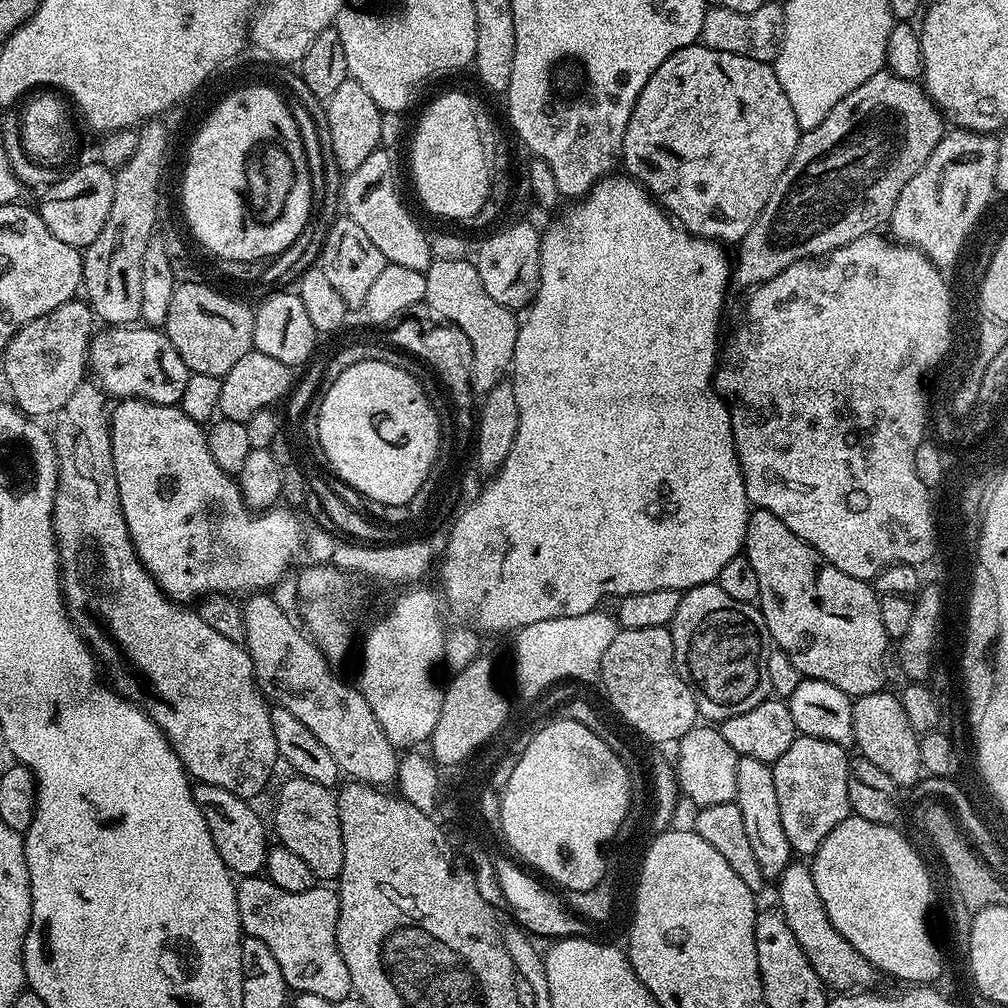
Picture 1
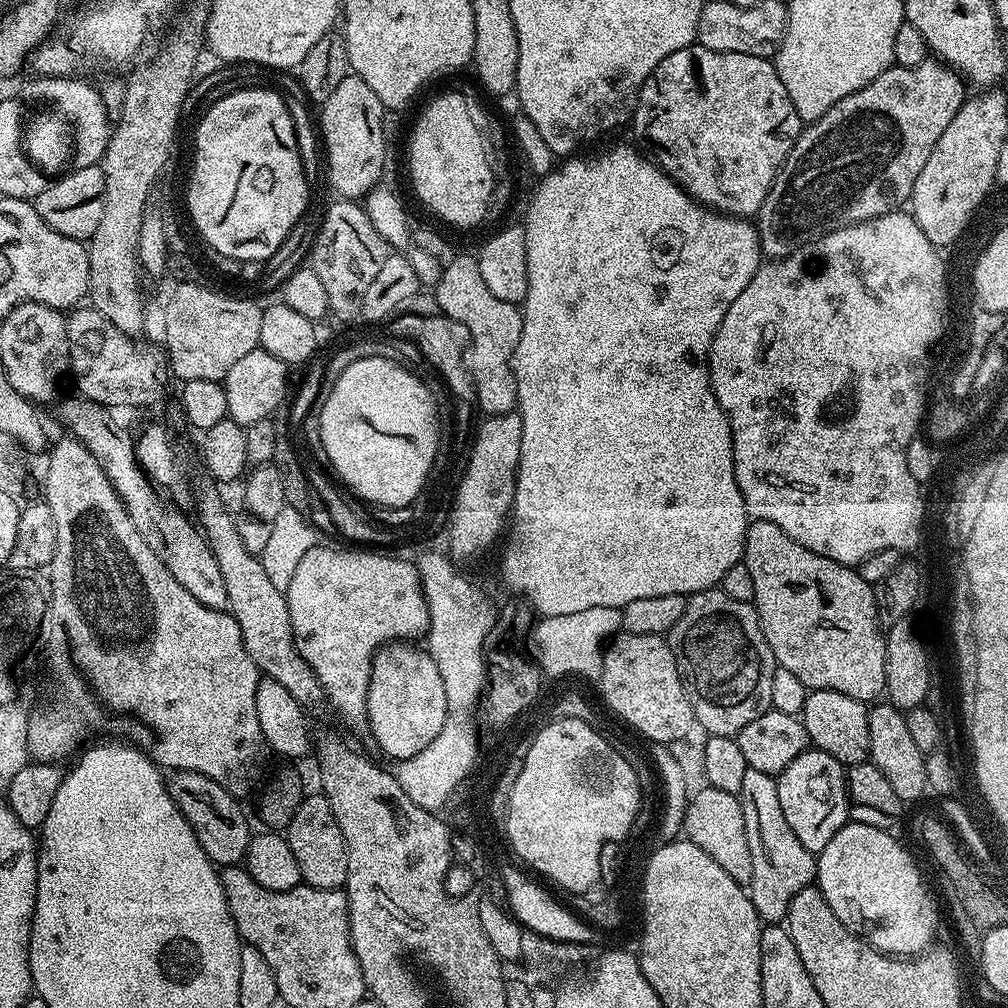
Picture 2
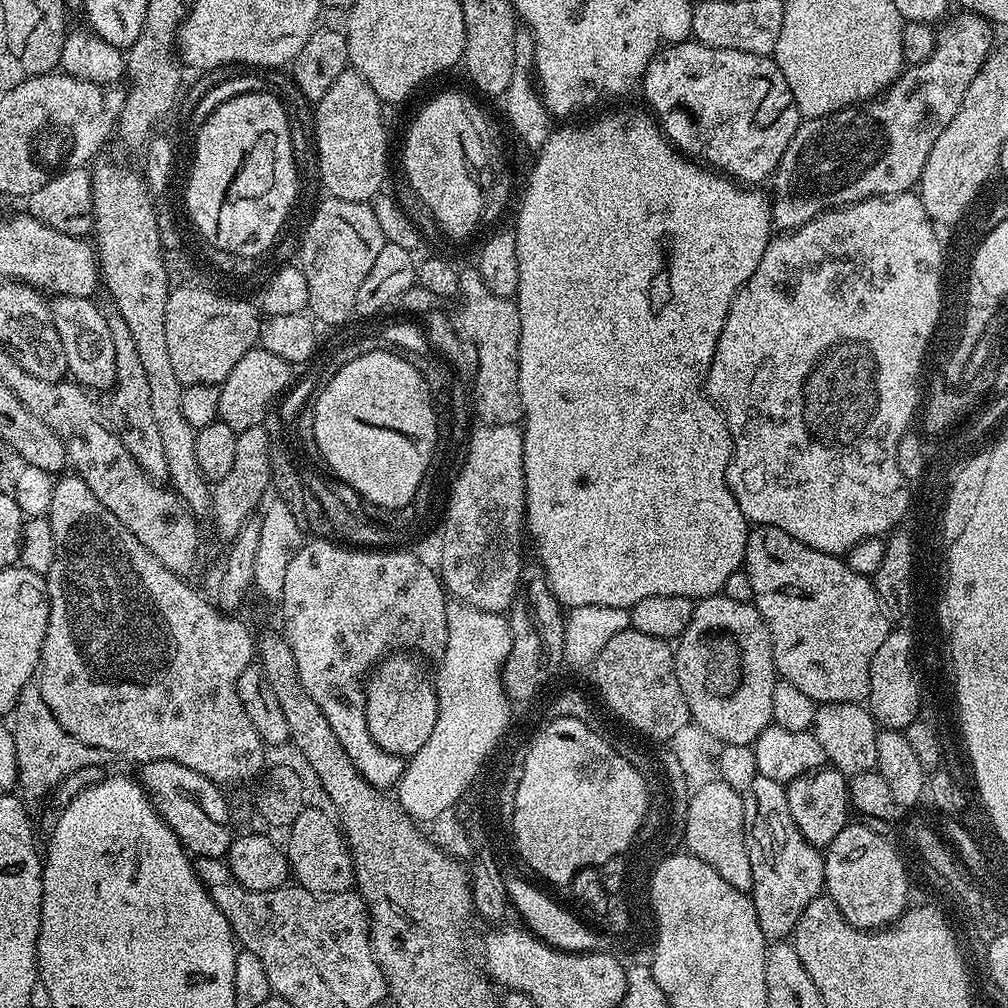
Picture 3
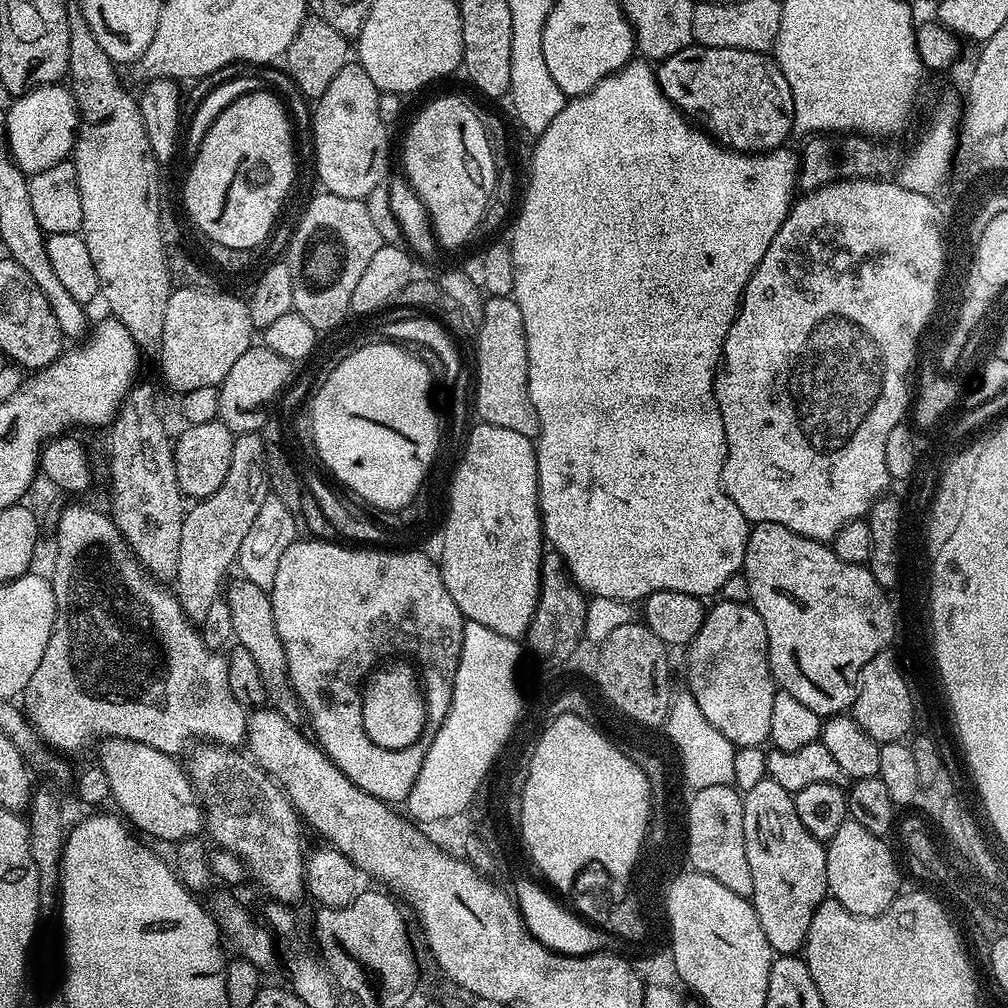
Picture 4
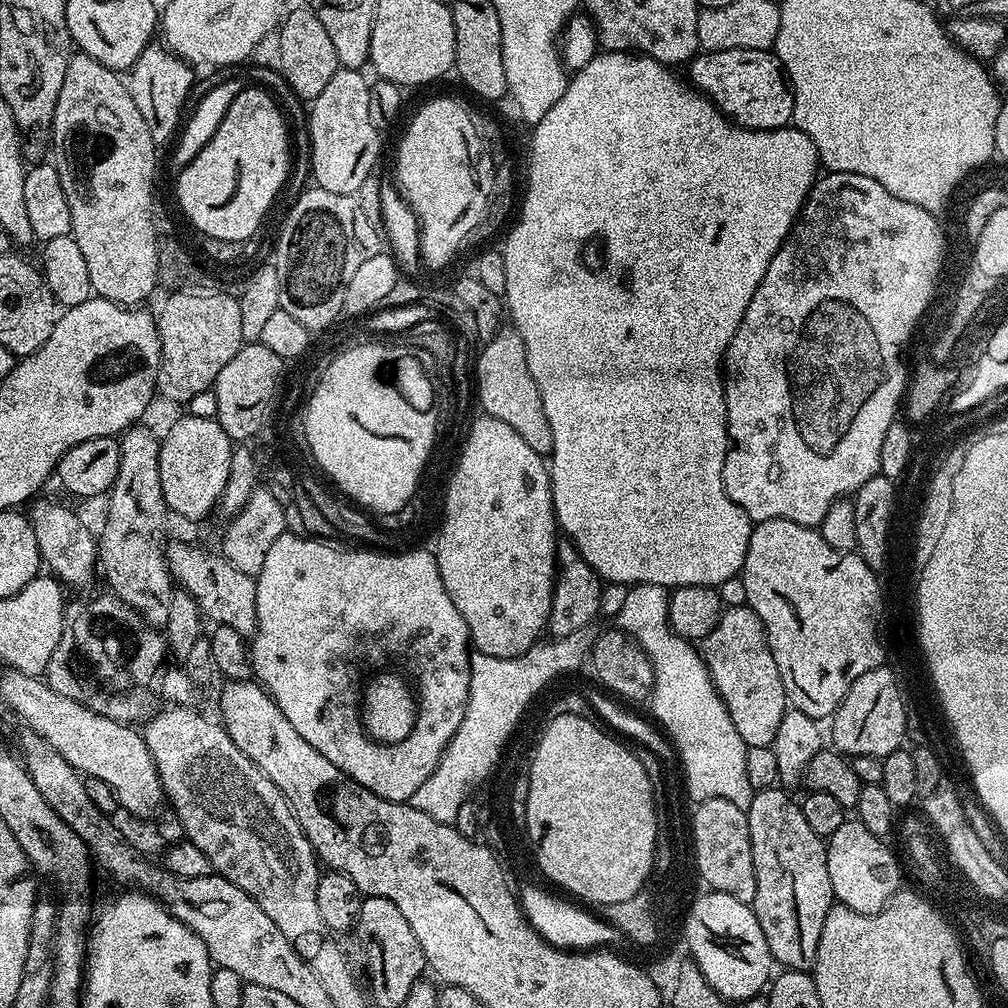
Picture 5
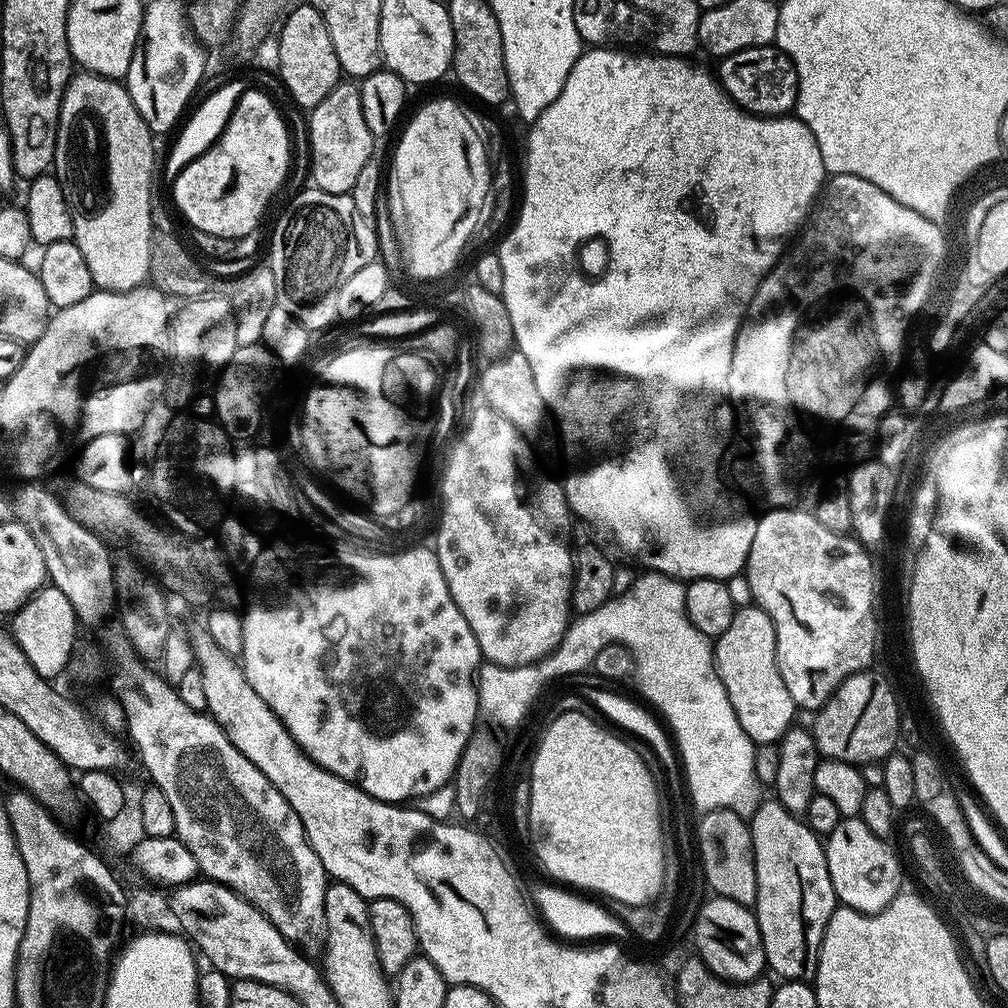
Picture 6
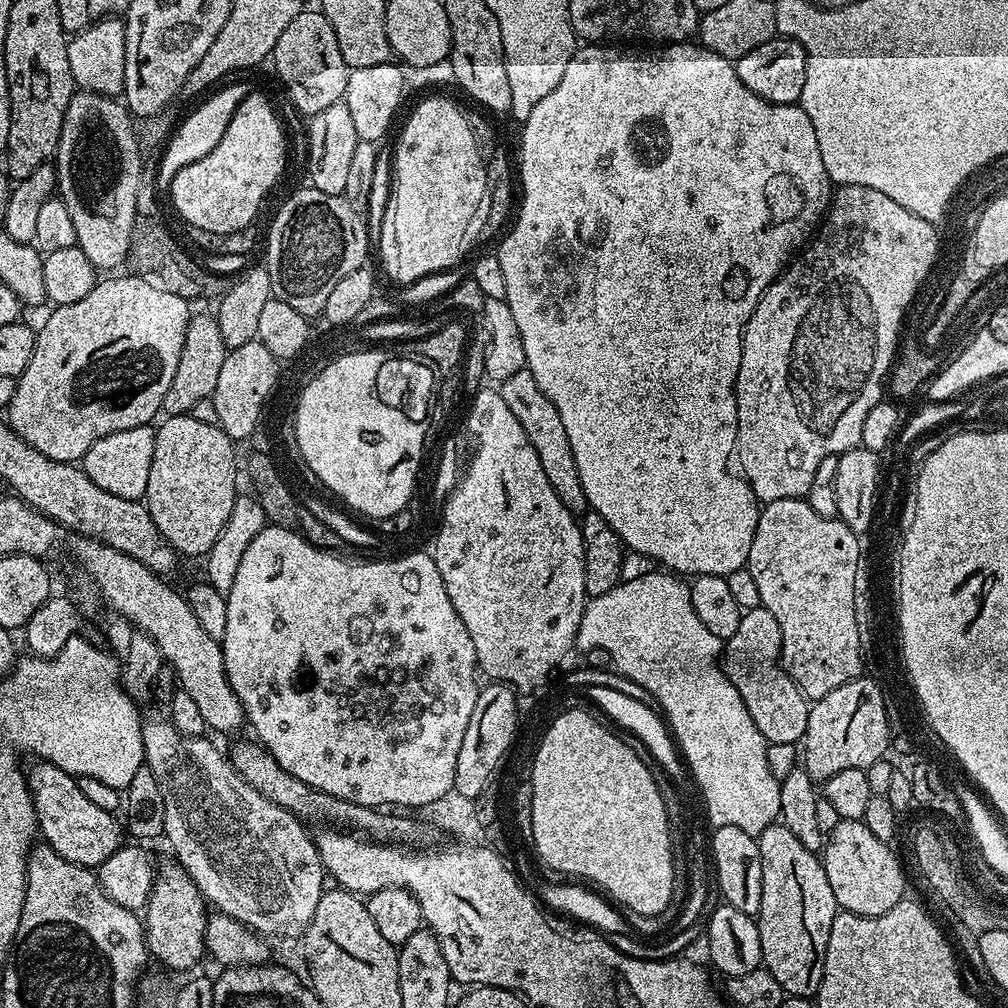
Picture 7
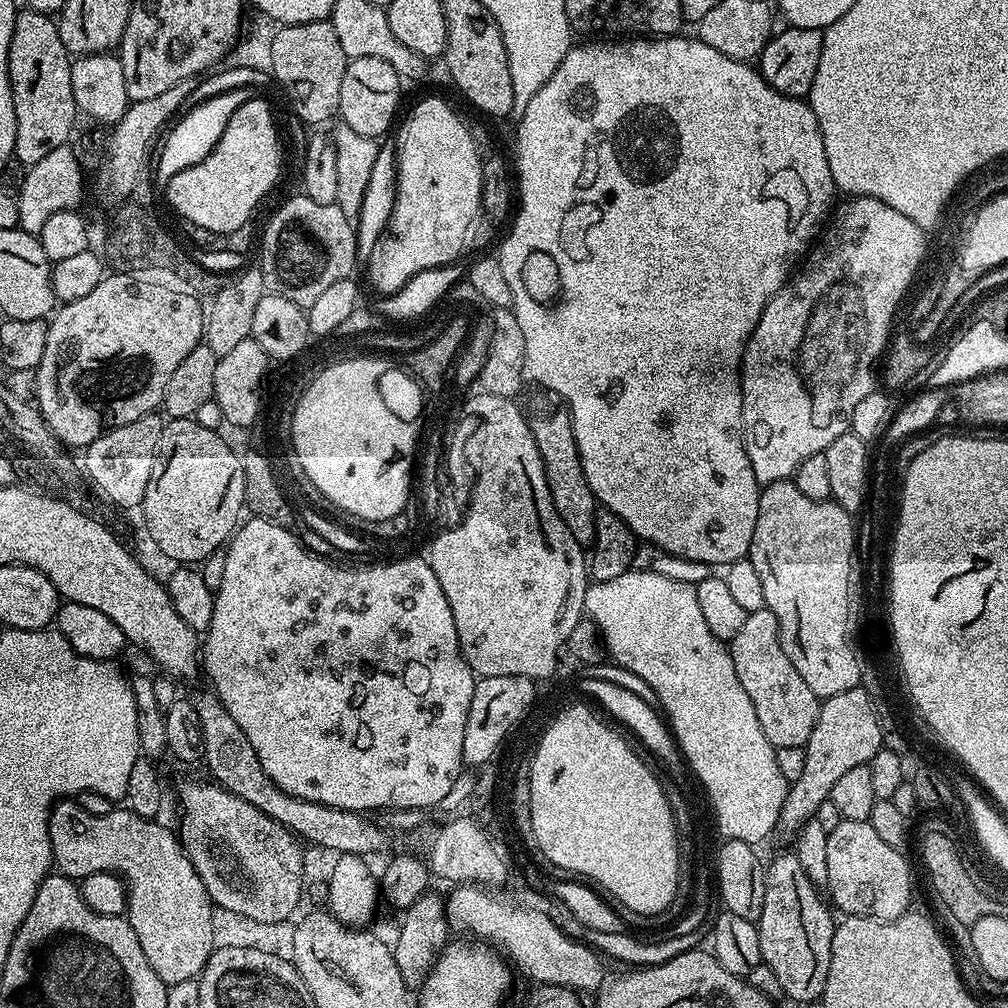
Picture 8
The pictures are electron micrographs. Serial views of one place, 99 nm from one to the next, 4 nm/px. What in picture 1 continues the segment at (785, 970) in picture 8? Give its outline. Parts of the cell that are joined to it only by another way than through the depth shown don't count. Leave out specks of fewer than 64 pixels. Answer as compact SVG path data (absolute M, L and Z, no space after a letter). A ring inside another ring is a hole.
M739 757L736 762L736 799L734 803L742 810L742 822L746 826L746 835L750 837L750 847L754 850L754 858L758 858L758 866L762 868L765 878L779 877L784 865L793 863L794 853L786 838L786 830L782 830L782 814L778 814L778 793L774 791L774 774L771 767L758 758Z

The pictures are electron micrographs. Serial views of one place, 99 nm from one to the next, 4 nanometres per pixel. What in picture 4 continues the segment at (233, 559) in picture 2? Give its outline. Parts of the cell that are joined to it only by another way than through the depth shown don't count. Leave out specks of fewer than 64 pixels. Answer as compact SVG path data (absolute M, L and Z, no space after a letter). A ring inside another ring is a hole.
M79 3L68 5L68 29L70 30L70 58L68 59L67 83L76 101L79 125L75 131L75 147L70 159L76 171L78 198L82 200L82 226L80 232L90 250L90 262L98 274L100 296L108 303L111 315L134 338L141 349L155 349L162 338L162 322L166 319L166 302L170 291L167 262L164 260L163 234L160 232L159 208L160 168L152 153L150 138L146 138L146 126L142 122L140 106L135 95L132 96L120 85L116 78L117 65L98 46L94 30L86 26Z

